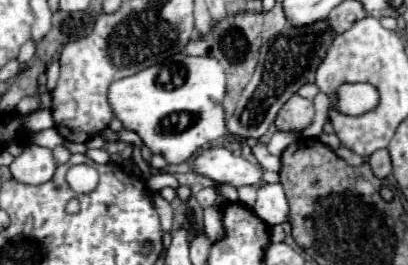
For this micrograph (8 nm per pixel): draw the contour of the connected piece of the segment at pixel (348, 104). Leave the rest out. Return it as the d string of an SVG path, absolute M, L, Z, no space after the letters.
M342 83L336 89L336 101L332 103L334 111L340 111L342 115L364 115L368 111L374 111L380 103L380 93L370 83Z

